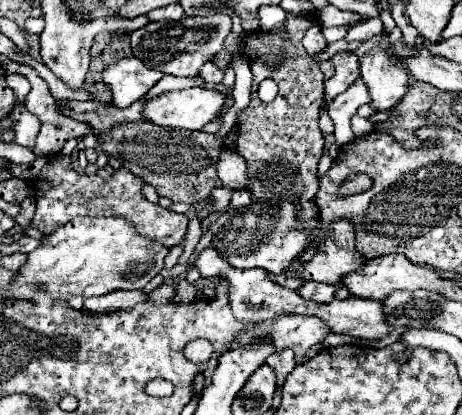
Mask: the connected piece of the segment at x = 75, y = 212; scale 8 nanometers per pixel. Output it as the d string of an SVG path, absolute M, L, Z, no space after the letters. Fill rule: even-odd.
M51 158L47 164L41 168L41 172L31 180L31 186L35 192L35 216L33 216L33 228L37 228L41 234L53 232L57 226L67 224L75 216L121 216L129 222L133 222L137 234L153 238L155 242L161 242L167 248L173 248L181 244L187 218L185 214L175 214L165 208L159 208L157 204L151 204L147 198L141 194L141 184L143 180L137 176L131 176L131 172L117 170L111 178L103 180L99 176L87 176L87 174L77 174L71 168L69 158Z

